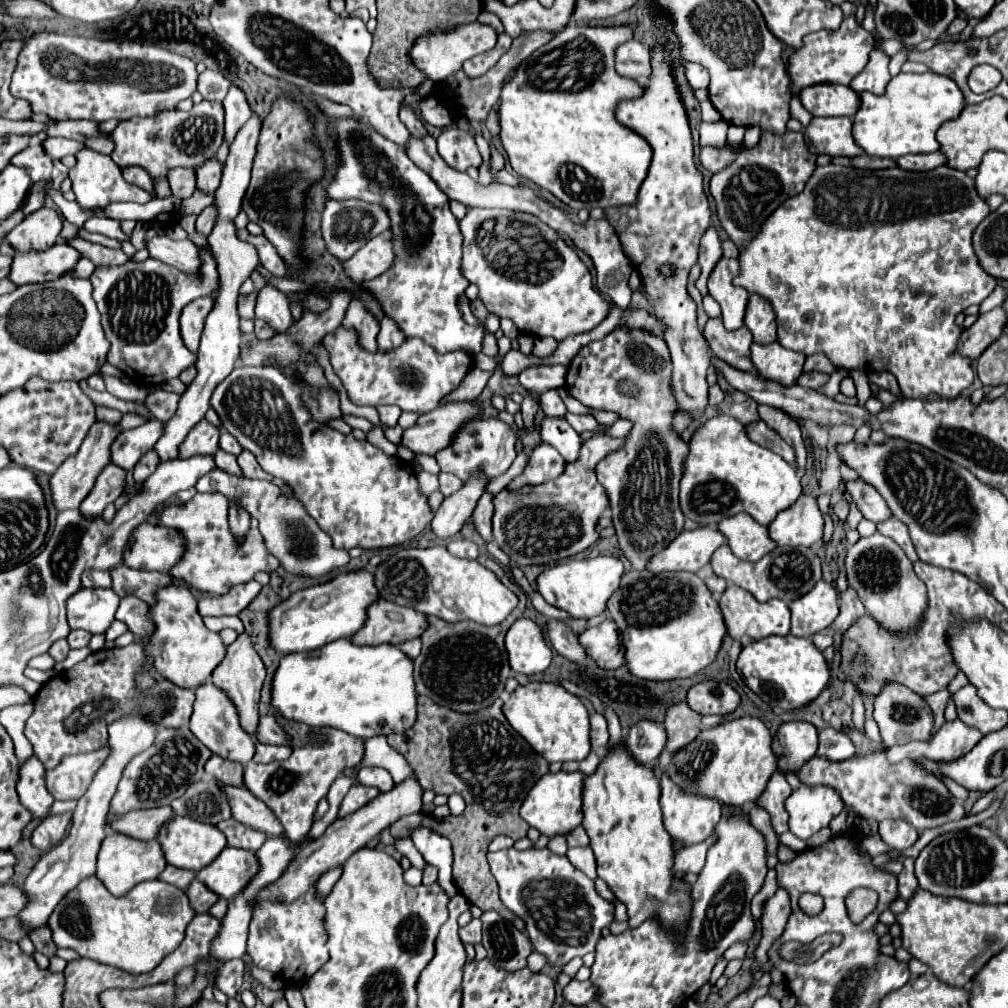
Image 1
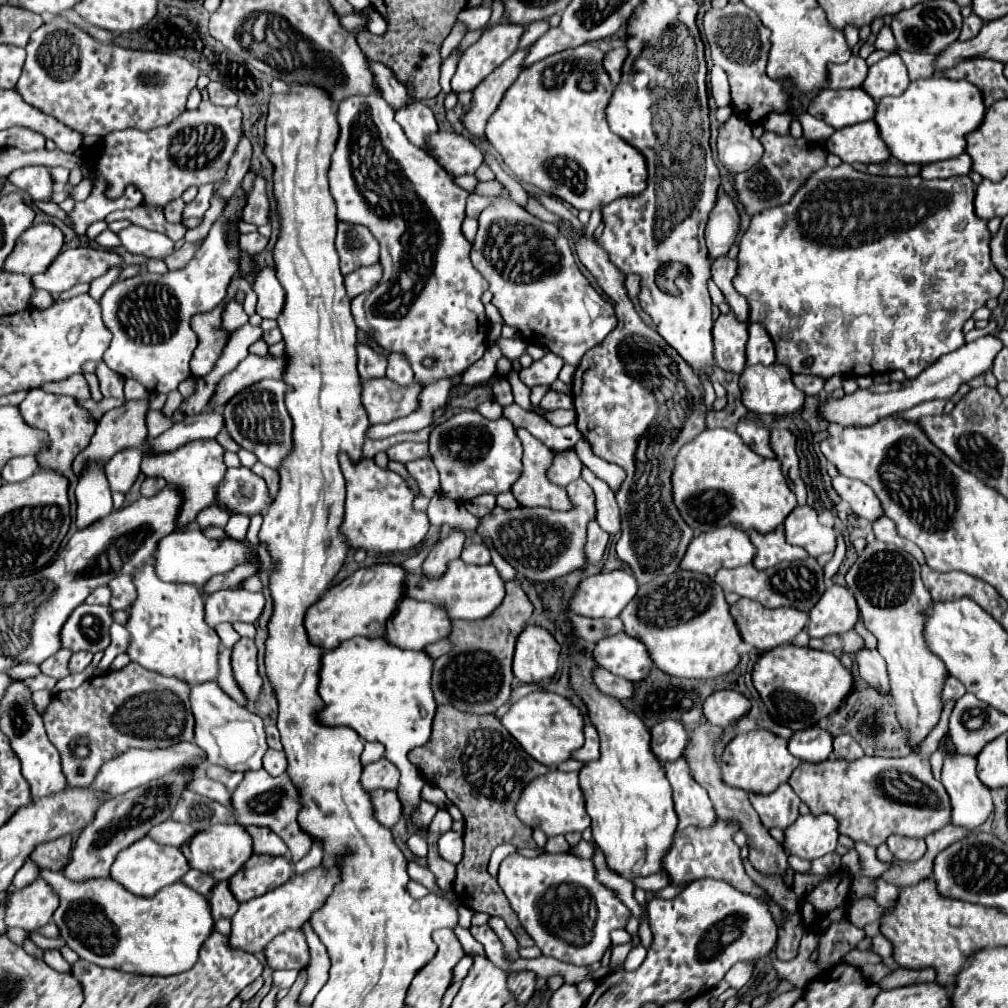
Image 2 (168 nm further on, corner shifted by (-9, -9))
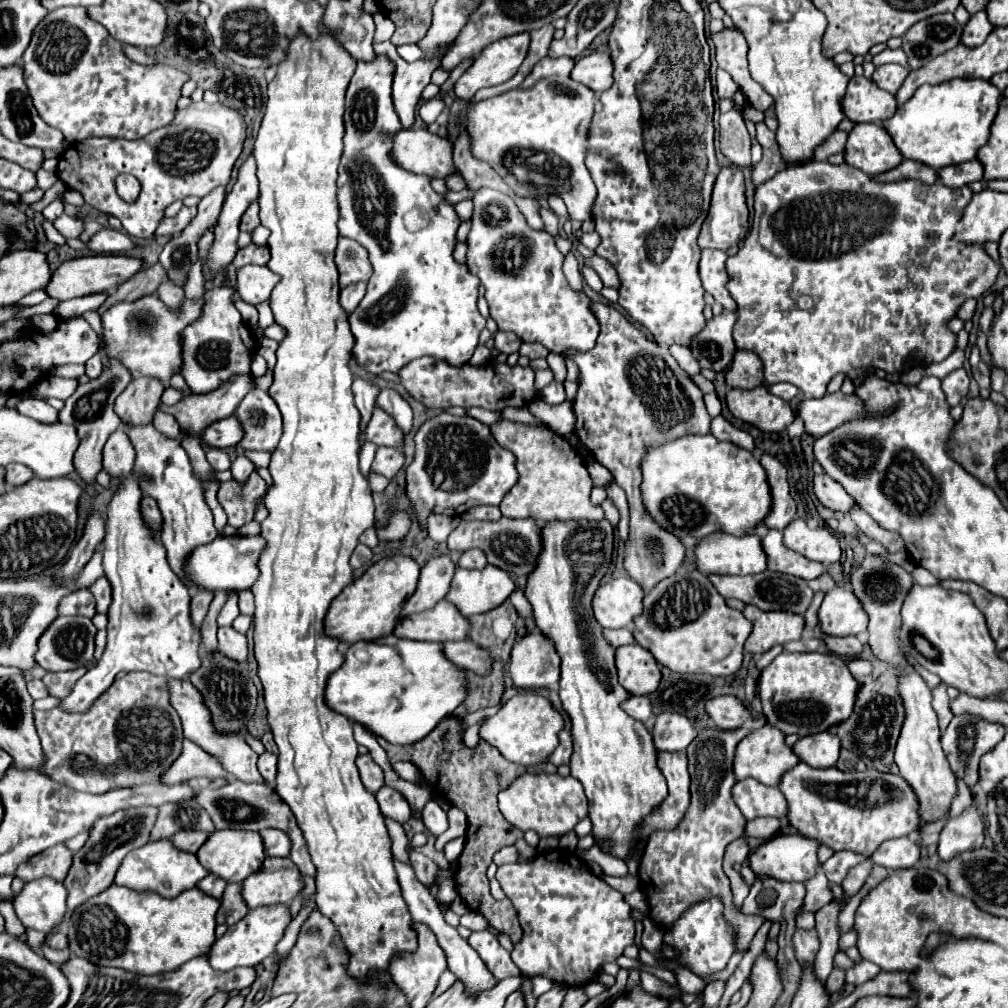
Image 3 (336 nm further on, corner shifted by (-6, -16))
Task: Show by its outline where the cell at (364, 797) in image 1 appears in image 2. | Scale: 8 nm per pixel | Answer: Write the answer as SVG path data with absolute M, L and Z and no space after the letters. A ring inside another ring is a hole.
M375 789L375 791L371 791L371 799L375 805L375 817L385 827L393 827L403 817L403 805L397 799L397 791Z

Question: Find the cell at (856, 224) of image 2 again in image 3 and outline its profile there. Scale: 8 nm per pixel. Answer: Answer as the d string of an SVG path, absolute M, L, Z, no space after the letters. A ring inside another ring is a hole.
M810 160L800 168L790 166L784 172L778 172L772 180L768 180L760 188L756 188L754 208L762 208L756 244L754 244L756 246L754 250L758 252L758 256L756 256L758 260L754 260L754 256L750 256L750 252L752 252L750 242L744 242L740 246L738 254L734 254L732 258L726 260L726 270L730 274L730 282L726 286L738 304L738 320L734 326L736 348L738 350L752 350L762 358L766 386L772 386L778 382L790 382L790 384L798 386L806 398L822 398L826 394L828 382L836 374L848 374L850 370L856 370L856 368L874 366L878 370L892 374L892 372L904 372L908 358L916 358L918 362L922 362L926 366L932 362L946 360L956 350L956 334L948 330L948 322L952 318L956 318L958 308L968 298L980 298L988 290L992 290L996 276L1000 272L1000 264L996 260L992 260L982 246L960 244L958 240L954 240L956 224L958 224L970 198L972 198L972 190L968 186L948 188L948 186L942 186L940 182L924 184L918 180L900 180L900 182L880 184L848 164L834 166L826 160L824 162Z

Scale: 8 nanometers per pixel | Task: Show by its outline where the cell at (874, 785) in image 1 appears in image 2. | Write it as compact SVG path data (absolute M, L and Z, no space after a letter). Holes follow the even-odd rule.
M955 701L946 702L941 721L925 739L921 753L909 753L901 759L863 757L851 763L833 759L817 765L801 763L789 777L789 785L815 817L823 813L833 815L837 819L839 835L847 835L853 841L863 841L871 847L879 847L889 835L927 837L929 833L945 827L951 821L949 795L943 783L935 781L929 765L929 755L939 747L939 739L947 733L947 721L954 705Z

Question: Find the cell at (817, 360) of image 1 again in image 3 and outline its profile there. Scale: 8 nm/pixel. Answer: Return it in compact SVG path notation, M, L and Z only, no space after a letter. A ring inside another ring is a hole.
M776 384L776 386L770 386L768 390L772 390L776 396L780 396L780 398L784 398L788 402L798 394L798 390L792 384Z

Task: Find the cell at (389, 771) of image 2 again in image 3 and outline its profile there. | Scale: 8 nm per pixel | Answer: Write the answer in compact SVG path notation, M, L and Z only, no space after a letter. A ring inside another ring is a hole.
M370 754L358 756L356 764L358 764L358 770L360 770L360 778L362 778L364 788L370 794L376 794L384 786L384 772L382 772L382 768L372 760Z

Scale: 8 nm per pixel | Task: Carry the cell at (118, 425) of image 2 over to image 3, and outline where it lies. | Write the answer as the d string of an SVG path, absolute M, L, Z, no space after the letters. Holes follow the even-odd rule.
M132 380L128 388L116 398L114 412L124 426L146 426L158 410L164 388L154 380Z

